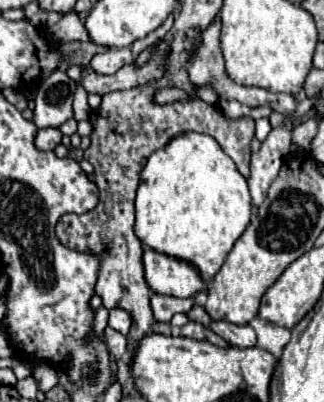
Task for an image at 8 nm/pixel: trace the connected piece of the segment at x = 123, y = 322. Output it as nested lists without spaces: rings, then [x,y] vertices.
[[[112,309],[112,311],[110,311],[110,321],[108,321],[108,325],[110,325],[112,329],[116,329],[118,333],[128,335],[130,323],[132,323],[132,319],[130,319],[130,315],[128,315],[124,309]]]

